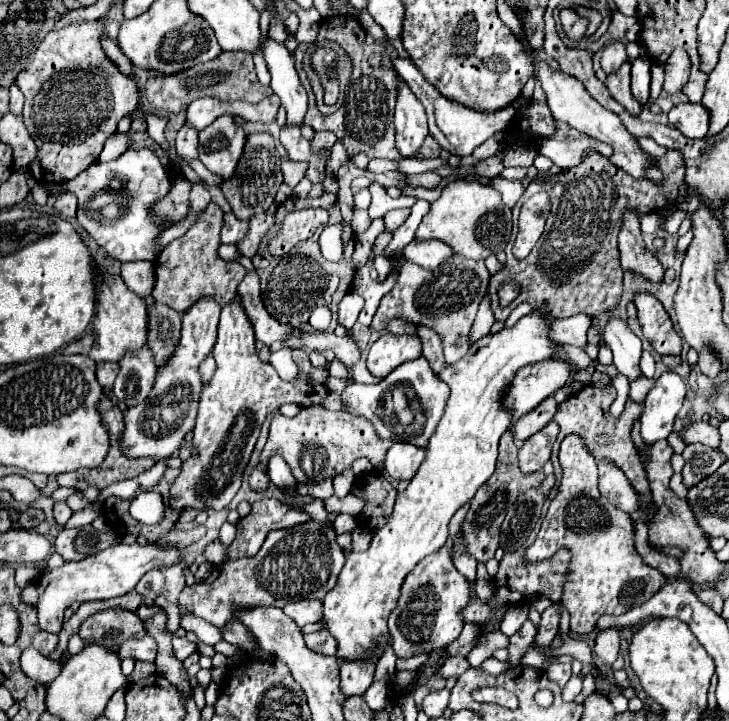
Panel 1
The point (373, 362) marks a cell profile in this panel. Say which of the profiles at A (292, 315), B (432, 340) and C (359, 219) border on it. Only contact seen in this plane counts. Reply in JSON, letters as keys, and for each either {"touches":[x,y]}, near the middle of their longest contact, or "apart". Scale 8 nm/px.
{"A":"apart","B":{"touches":[420,344]},"C":"apart"}

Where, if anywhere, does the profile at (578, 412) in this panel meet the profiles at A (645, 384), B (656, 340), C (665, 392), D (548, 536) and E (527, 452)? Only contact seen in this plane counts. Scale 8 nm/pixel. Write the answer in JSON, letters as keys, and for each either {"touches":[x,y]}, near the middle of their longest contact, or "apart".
{"A":{"touches":[635,401]},"B":"apart","C":{"touches":[642,412]},"D":{"touches":[561,465]},"E":{"touches":[555,438]}}

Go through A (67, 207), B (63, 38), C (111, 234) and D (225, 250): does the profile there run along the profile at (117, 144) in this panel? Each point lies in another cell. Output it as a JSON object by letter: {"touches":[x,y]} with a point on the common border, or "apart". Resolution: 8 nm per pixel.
{"A":"apart","B":{"touches":[104,143]},"C":{"touches":[114,159]},"D":"apart"}

